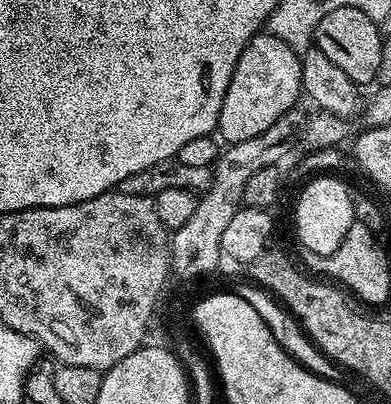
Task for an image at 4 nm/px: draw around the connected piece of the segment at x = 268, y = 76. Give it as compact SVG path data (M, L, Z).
M261 32L248 41L242 56L238 56L238 64L230 76L230 88L226 88L226 96L222 100L222 112L218 116L216 130L221 139L225 138L225 143L250 140L266 132L278 116L299 103L296 101L302 98L303 84L300 61L301 55L296 54L286 40L278 40L278 36L273 34Z

